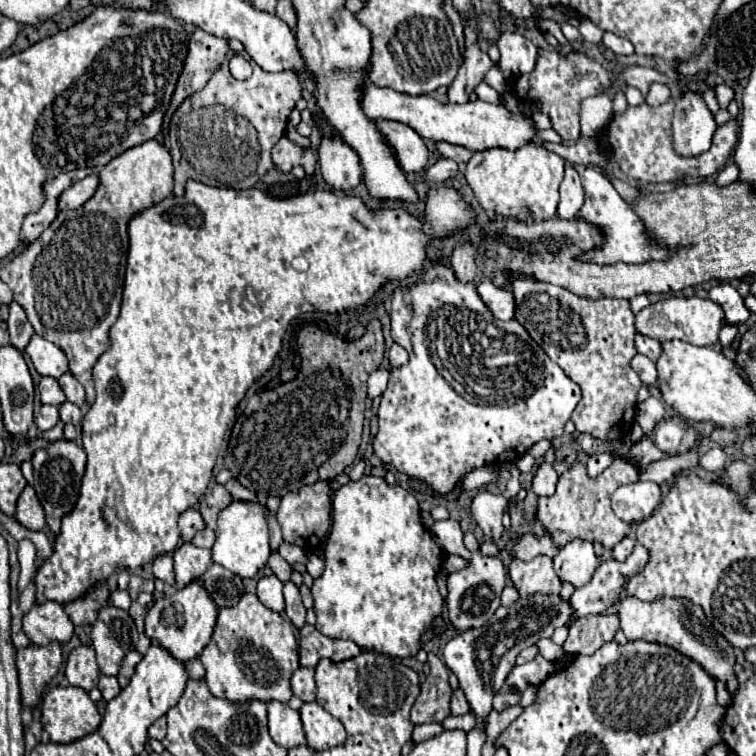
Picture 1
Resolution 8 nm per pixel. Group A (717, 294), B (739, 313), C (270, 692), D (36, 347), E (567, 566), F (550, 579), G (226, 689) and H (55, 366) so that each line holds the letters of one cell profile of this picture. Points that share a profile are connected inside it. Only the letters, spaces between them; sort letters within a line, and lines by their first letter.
A B
C G
D H
E
F

